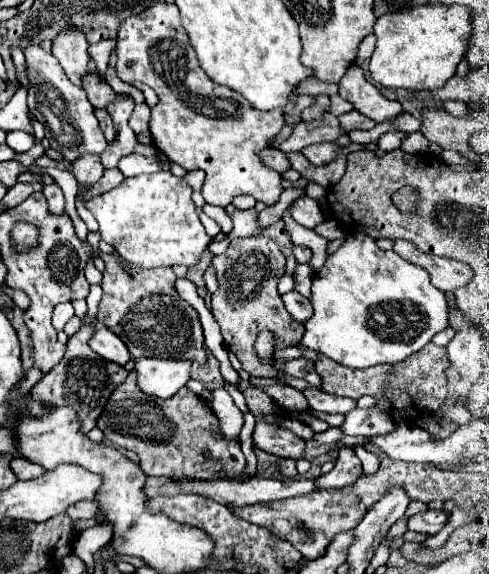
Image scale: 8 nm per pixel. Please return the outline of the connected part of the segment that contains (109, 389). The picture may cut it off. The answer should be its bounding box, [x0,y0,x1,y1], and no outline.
[32,327,128,433]

